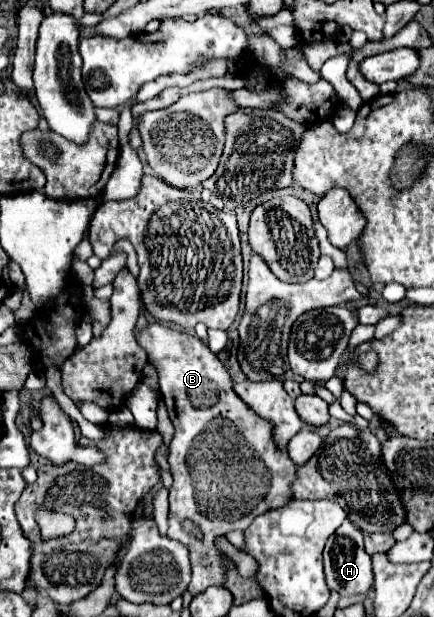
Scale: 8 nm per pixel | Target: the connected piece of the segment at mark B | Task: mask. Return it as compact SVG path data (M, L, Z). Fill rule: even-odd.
M147 324L143 330L135 330L135 338L143 350L147 350L149 364L155 366L159 374L159 392L163 402L167 404L169 418L175 426L175 434L169 444L169 472L173 476L173 484L169 490L169 530L167 536L177 540L189 548L193 580L189 584L189 592L195 596L209 586L221 586L225 582L225 566L219 562L221 552L213 546L215 536L225 536L227 530L245 530L251 520L265 510L279 508L291 498L291 482L295 480L295 464L289 460L287 452L279 452L273 446L271 426L263 418L259 418L251 408L247 408L241 398L233 392L233 382L229 378L227 368L219 362L219 358L205 346L197 336L171 330L163 324ZM227 422L229 426L219 426ZM193 520L203 530L203 540L191 538L183 532L181 522Z

